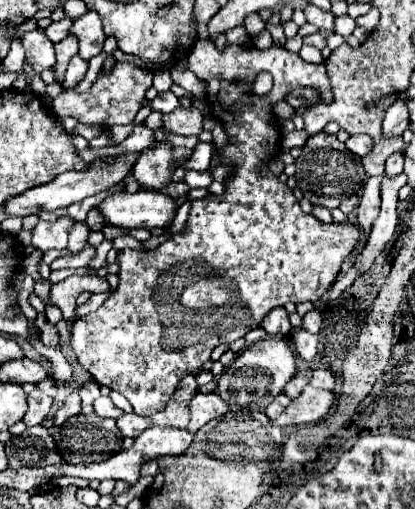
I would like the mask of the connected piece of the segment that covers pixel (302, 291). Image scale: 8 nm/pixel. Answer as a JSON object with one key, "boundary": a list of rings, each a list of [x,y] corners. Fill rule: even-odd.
{"boundary":[[[198,40],[186,60],[188,60],[188,68],[198,76],[198,80],[204,80],[204,82],[206,82],[206,100],[210,102],[212,114],[222,122],[224,132],[226,132],[226,136],[228,136],[228,144],[218,150],[218,154],[220,154],[220,164],[232,166],[234,172],[232,172],[232,176],[224,182],[224,188],[226,188],[224,194],[220,194],[220,196],[210,194],[210,196],[206,196],[206,198],[202,198],[202,200],[194,200],[194,202],[192,202],[190,216],[188,216],[186,228],[184,228],[182,232],[172,234],[166,242],[162,242],[162,244],[160,244],[158,248],[154,248],[154,250],[132,250],[132,248],[126,248],[126,250],[118,252],[118,266],[120,266],[118,278],[120,278],[120,282],[118,282],[116,292],[112,292],[112,296],[110,296],[96,312],[90,312],[90,314],[82,316],[82,318],[74,324],[74,328],[72,328],[72,350],[74,350],[76,358],[78,358],[78,362],[86,368],[86,372],[88,372],[98,384],[108,386],[108,388],[120,392],[120,394],[132,404],[134,414],[146,416],[146,418],[152,416],[152,414],[156,414],[158,410],[166,408],[170,396],[174,394],[174,388],[176,388],[178,380],[184,378],[186,374],[198,370],[198,368],[202,368],[202,364],[210,360],[210,354],[212,354],[212,350],[214,350],[218,344],[224,344],[224,342],[226,342],[226,344],[232,344],[234,340],[242,338],[246,332],[258,328],[260,322],[262,322],[262,318],[264,318],[272,308],[276,308],[276,306],[284,306],[286,302],[294,302],[294,304],[300,304],[300,302],[318,302],[318,300],[322,298],[322,294],[324,294],[326,290],[330,290],[330,286],[334,284],[334,280],[336,280],[336,276],[338,276],[338,272],[340,272],[340,266],[342,266],[342,262],[346,260],[346,256],[348,256],[348,254],[358,246],[358,242],[360,242],[360,230],[358,230],[354,224],[350,224],[350,222],[324,224],[324,222],[320,222],[318,218],[314,218],[314,216],[310,216],[310,214],[304,214],[304,212],[300,210],[300,204],[298,204],[294,192],[292,192],[286,184],[282,184],[282,182],[270,172],[270,168],[268,168],[268,162],[274,160],[274,158],[278,156],[278,152],[280,152],[280,124],[278,124],[278,120],[276,120],[274,114],[272,114],[272,106],[274,106],[276,102],[284,100],[284,98],[288,96],[288,92],[292,92],[294,88],[314,88],[314,90],[320,94],[320,100],[322,100],[324,104],[330,104],[330,100],[334,100],[334,96],[332,96],[330,80],[328,80],[328,74],[326,74],[326,64],[324,64],[324,62],[322,62],[322,64],[308,64],[308,62],[304,62],[298,54],[288,52],[286,48],[276,46],[276,44],[270,46],[268,50],[258,50],[256,46],[240,46],[240,44],[226,44],[224,50],[218,50],[212,40]],[[260,72],[270,72],[270,74],[272,74],[272,80],[274,80],[272,90],[270,90],[268,94],[264,94],[264,96],[256,96],[256,94],[252,92],[252,84],[254,84],[254,80],[256,80],[256,76],[258,76]],[[192,274],[210,274],[210,276],[202,276],[202,278],[198,278],[198,280],[192,282]]]}

